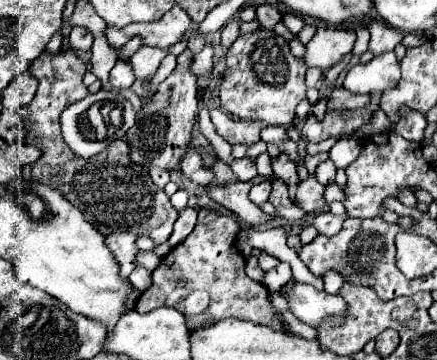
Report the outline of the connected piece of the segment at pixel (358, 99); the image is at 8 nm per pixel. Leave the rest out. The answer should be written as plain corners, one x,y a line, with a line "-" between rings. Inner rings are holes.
335,89
333,95
331,95
331,101
329,101
329,107
337,109
337,111
353,111
353,109
359,109
363,107
365,103
369,103
369,95
355,95
355,93
349,93
347,89

